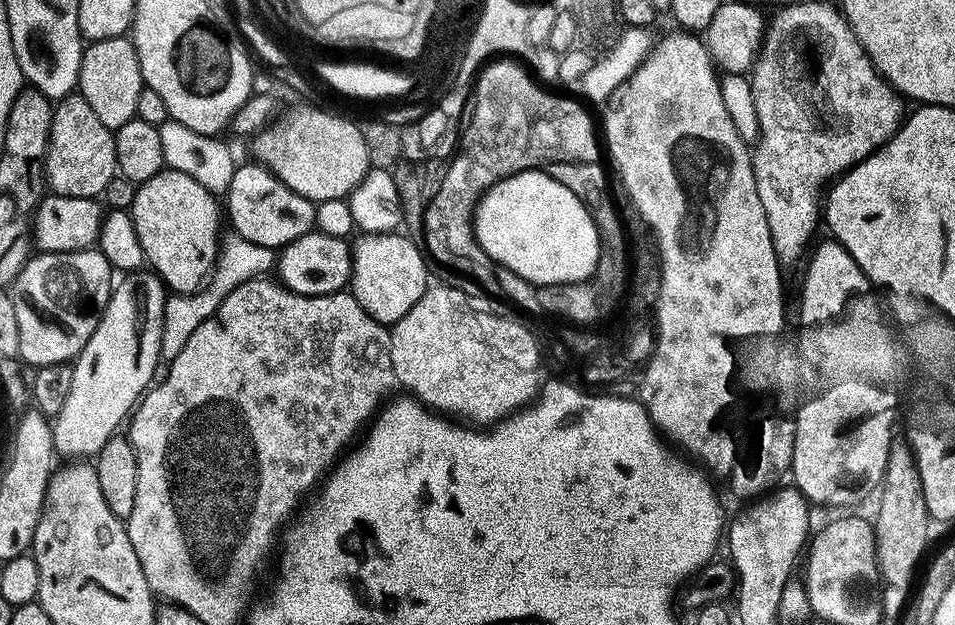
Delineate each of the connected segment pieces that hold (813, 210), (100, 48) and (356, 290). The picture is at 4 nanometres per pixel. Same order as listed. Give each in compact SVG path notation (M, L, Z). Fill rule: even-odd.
M802 2L802 10L796 10L794 16L808 16L808 28L822 28L822 34L828 40L836 38L836 46L828 42L828 50L822 52L824 54L824 82L826 82L826 90L828 94L834 98L834 108L838 114L842 114L842 118L848 122L848 154L844 156L844 164L842 164L842 154L838 154L836 144L834 148L790 148L790 144L784 140L776 140L776 142L768 142L768 146L757 145L752 155L752 170L756 179L756 194L760 199L762 210L768 219L768 228L772 232L772 241L776 247L776 255L781 261L792 260L804 248L804 243L811 238L816 232L816 223L821 223L822 220L822 193L825 191L826 185L829 182L835 181L845 172L852 171L856 165L860 164L866 158L870 158L880 148L884 147L893 136L900 130L900 125L905 119L906 111L904 112L905 101L901 99L895 88L877 72L872 65L872 60L864 53L864 48L856 47L860 45L855 34L852 32L852 27L848 21L844 19L839 11L836 12L828 4L812 4L812 2ZM826 62L834 62L834 68L828 66L826 70Z
M131 39L98 41L85 47L78 92L90 102L90 110L98 114L102 126L117 130L137 119L138 98L145 91L142 66Z
M387 232L381 236L361 235L352 249L350 294L379 324L394 326L422 299L430 287L428 264L421 245L401 234ZM421 252L421 253L420 253ZM425 260L425 261L424 261ZM428 263L428 264L427 264Z

